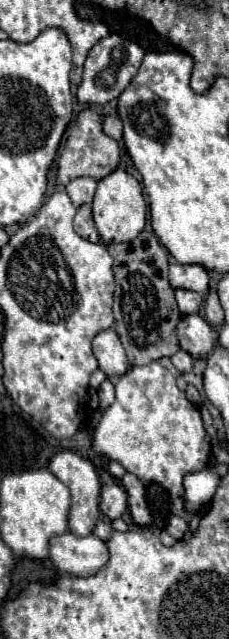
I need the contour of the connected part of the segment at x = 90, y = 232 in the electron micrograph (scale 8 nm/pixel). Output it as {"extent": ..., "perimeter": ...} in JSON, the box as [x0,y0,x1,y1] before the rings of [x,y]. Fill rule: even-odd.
{"extent":[75,205,99,243],"perimeter":[[[81,205],[77,209],[77,215],[75,215],[75,231],[91,241],[91,243],[99,243],[99,235],[97,235],[97,229],[93,225],[93,217],[91,217],[91,205]]]}

